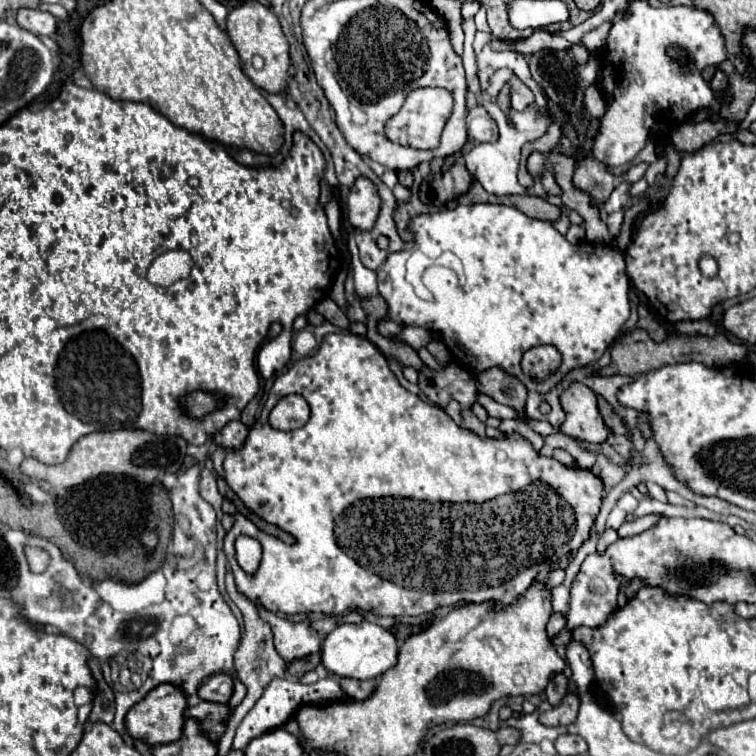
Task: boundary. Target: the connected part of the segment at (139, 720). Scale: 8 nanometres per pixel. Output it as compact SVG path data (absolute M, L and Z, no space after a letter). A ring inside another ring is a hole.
M169 683L159 685L143 701L139 701L135 707L131 707L131 711L127 713L127 719L125 719L127 733L133 739L141 739L151 747L173 743L183 733L183 723L185 723L183 711L185 711L185 707L187 707L187 697L183 695L183 691L179 691L177 687L173 687Z

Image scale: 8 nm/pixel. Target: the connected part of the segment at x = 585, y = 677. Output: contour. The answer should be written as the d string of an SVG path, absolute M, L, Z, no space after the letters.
M569 641L565 649L567 649L567 663L571 667L575 681L575 691L583 695L589 689L589 683L593 681L593 665L589 659L589 651L579 641Z

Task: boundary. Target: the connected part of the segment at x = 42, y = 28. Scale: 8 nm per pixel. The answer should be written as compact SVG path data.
M19 9L17 23L35 35L53 35L57 31L57 19L39 9Z

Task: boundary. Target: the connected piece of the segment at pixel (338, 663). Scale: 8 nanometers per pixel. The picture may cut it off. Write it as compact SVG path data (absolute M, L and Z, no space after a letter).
M343 623L331 631L321 645L321 663L333 677L351 679L377 679L397 663L397 641L395 635L373 623Z

